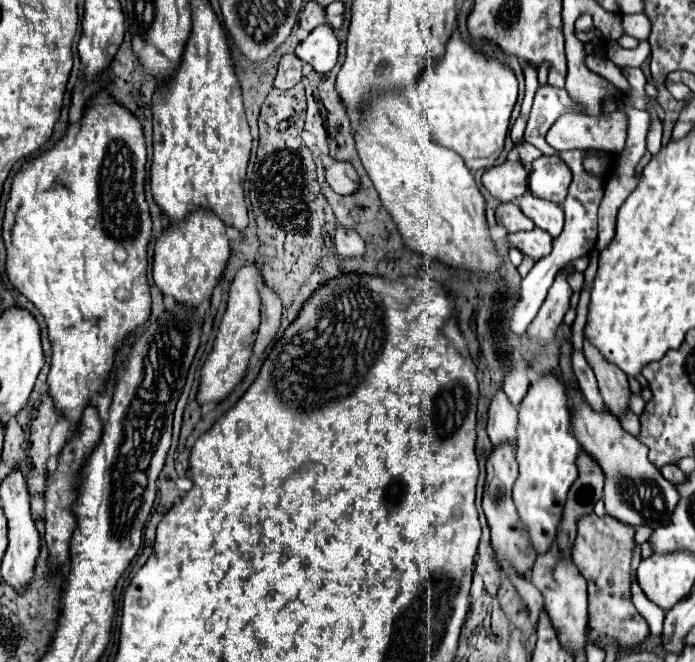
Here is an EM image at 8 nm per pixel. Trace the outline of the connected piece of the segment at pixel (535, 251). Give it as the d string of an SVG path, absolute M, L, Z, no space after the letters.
M540 228L510 234L510 242L514 244L514 248L518 248L524 256L530 256L532 260L540 260L548 256L548 252L552 252L552 236L548 236L548 232Z

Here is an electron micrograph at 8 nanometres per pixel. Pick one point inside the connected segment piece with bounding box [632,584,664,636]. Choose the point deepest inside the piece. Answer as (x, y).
(654, 616)

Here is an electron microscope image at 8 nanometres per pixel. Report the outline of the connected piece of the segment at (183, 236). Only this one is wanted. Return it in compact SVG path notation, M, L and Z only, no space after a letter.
M196 210L180 226L170 226L164 230L154 248L152 276L154 284L162 294L172 296L178 304L186 308L198 308L208 300L222 278L228 264L228 238L226 226L212 212Z

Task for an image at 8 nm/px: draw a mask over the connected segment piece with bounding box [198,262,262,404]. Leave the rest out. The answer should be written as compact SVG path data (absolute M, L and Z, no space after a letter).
M246 262L238 272L236 278L230 286L230 298L228 298L228 308L226 314L222 318L222 324L218 328L218 336L214 342L214 348L210 352L210 356L204 362L202 368L202 376L200 376L200 390L198 390L198 402L214 402L218 404L220 400L224 400L234 386L244 378L246 368L248 368L248 360L252 354L252 346L254 346L254 336L258 332L258 324L260 324L260 290L258 290L258 282L260 282L260 268L254 262Z

